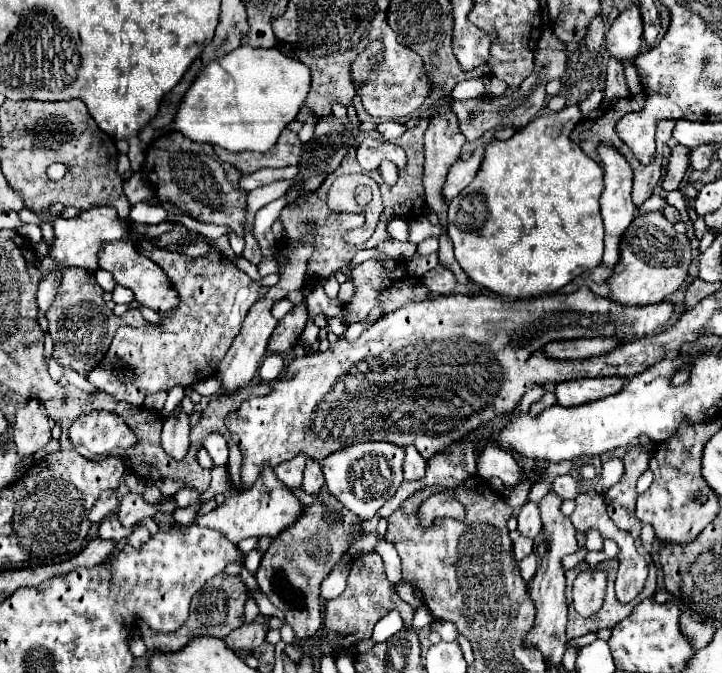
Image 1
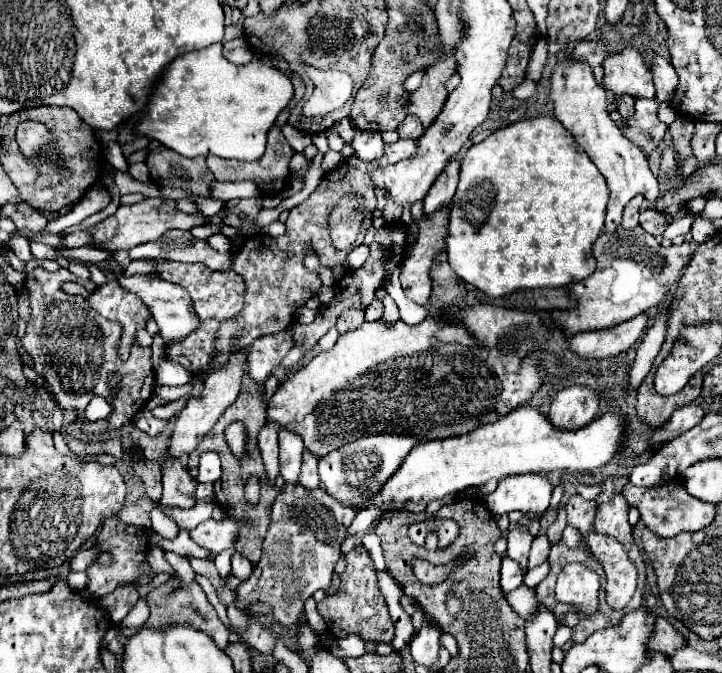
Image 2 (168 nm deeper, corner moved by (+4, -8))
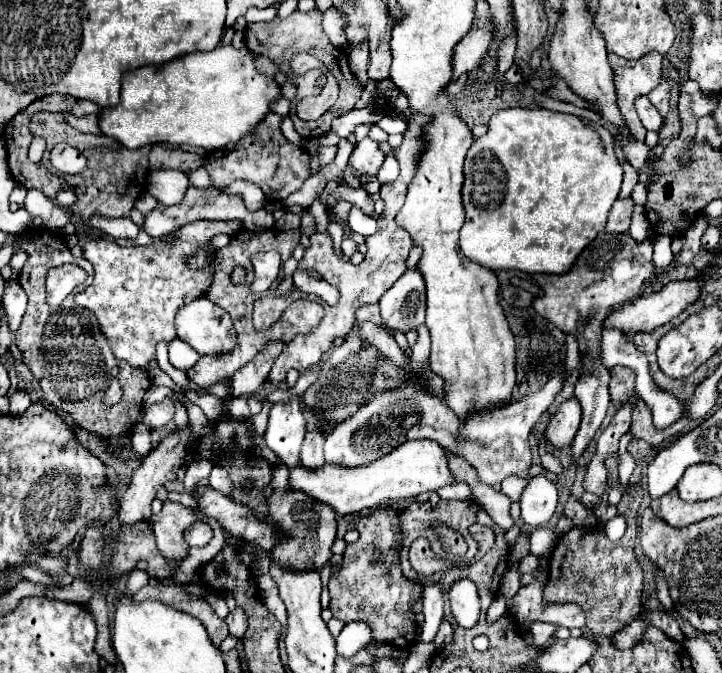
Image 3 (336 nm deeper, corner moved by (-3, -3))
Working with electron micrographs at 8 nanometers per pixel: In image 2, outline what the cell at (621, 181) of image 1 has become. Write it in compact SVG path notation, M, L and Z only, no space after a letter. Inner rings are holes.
M557 53L557 65L551 73L551 101L555 105L555 117L571 131L577 145L585 149L589 159L601 169L609 185L609 203L605 217L605 231L613 233L623 215L623 207L639 193L643 193L648 204L654 205L660 196L659 183L649 169L647 155L641 147L627 141L619 125L609 117L609 99L601 83L595 81L587 61L575 59L571 53Z

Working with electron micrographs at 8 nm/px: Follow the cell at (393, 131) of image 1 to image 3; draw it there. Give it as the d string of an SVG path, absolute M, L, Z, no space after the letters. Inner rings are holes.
M368 136L354 146L354 152L350 156L350 166L360 174L370 174L370 176L376 176L382 162L384 162L384 152L380 150L378 142Z

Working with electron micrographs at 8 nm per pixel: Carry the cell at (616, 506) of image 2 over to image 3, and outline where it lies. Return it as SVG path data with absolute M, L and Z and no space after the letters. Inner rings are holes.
M622 496L616 510L620 516L626 518L626 534L612 542L604 534L602 526L590 528L572 528L566 532L548 562L548 584L544 588L546 602L578 602L586 612L586 626L596 636L614 636L620 632L630 620L634 620L642 610L642 580L644 572L638 564L634 554L634 540L636 540L636 510L638 500L634 496ZM584 572L588 580L594 582L594 594L576 594L574 580L578 574Z

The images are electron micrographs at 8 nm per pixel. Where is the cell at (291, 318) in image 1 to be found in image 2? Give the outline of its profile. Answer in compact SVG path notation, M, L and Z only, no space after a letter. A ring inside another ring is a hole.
M291 331L269 337L259 337L247 351L247 375L255 383L263 383L275 367L279 367L285 353L291 349Z

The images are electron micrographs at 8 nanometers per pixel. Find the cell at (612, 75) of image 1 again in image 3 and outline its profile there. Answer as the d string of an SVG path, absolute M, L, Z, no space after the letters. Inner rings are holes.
M640 96L634 104L636 104L636 112L638 112L644 128L658 132L660 130L660 124L662 124L662 118L660 118L658 110L650 104L650 100L646 96Z

